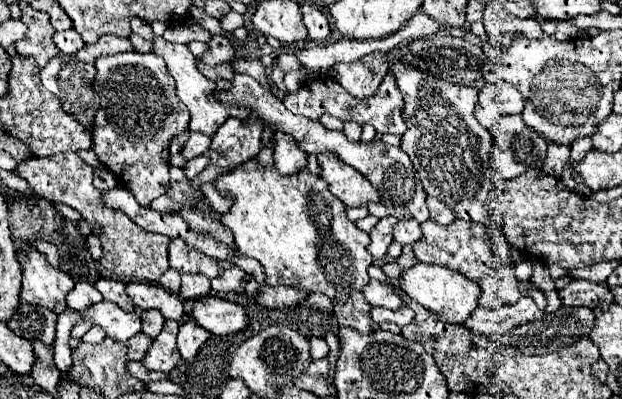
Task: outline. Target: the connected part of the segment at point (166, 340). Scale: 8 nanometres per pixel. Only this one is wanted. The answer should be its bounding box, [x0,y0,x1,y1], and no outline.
[142,321,180,373]

